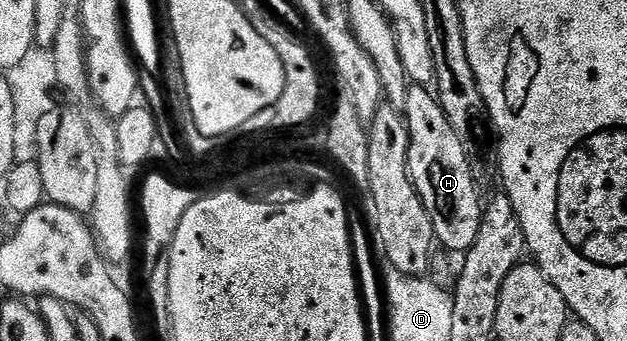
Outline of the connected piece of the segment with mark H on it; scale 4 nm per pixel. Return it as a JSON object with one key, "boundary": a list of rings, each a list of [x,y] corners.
{"boundary":[[[410,85],[403,117],[408,124],[408,164],[412,182],[431,216],[438,245],[463,254],[473,246],[481,227],[483,200],[475,184],[471,152],[455,132],[436,95],[426,85]]]}

